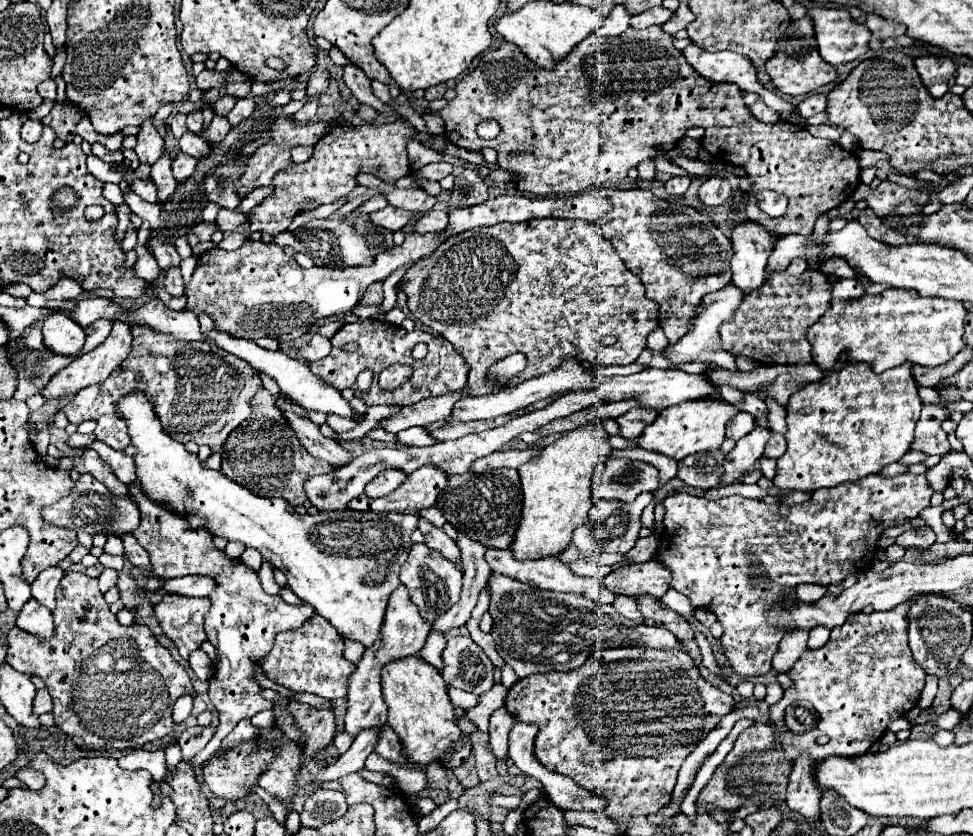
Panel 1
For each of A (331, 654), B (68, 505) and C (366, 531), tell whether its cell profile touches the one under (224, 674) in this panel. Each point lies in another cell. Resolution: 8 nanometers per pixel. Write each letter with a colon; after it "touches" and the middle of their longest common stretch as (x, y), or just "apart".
A: touches (274, 639)
B: touches (138, 510)
C: touches (172, 511)

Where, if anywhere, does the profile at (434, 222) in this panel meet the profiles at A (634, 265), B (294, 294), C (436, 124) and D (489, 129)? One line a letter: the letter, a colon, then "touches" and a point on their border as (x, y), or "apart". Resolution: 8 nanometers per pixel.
A: touches (448, 221)
B: touches (430, 232)
C: apart
D: apart

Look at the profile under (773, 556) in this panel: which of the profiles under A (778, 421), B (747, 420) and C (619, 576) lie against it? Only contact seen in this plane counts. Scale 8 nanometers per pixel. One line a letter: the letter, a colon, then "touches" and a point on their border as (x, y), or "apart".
A: apart
B: apart
C: touches (668, 568)

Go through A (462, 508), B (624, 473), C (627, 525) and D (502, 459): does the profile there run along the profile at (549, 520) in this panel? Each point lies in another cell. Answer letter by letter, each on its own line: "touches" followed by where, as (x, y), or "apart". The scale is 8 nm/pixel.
A: touches (522, 508)
B: touches (594, 475)
C: touches (582, 524)
D: touches (529, 460)

